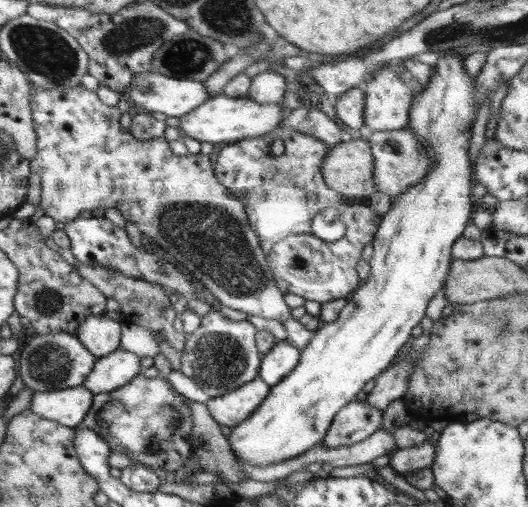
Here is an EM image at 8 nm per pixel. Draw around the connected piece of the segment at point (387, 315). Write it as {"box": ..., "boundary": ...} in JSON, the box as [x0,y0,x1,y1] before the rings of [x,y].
{"box":[226,49,478,466],"boundary":[[[454,49],[445,50],[448,54],[440,57],[433,65],[434,73],[429,84],[423,92],[413,97],[409,112],[407,127],[411,128],[419,144],[425,148],[432,166],[431,173],[393,199],[391,208],[381,216],[378,231],[372,240],[375,251],[368,263],[369,279],[347,296],[346,305],[337,320],[323,324],[315,331],[313,338],[300,351],[295,368],[279,384],[270,388],[269,395],[242,423],[231,428],[232,432],[226,437],[236,458],[248,460],[257,466],[269,466],[321,444],[334,416],[343,406],[356,399],[369,380],[377,378],[388,368],[395,356],[400,354],[403,344],[412,336],[413,327],[423,320],[431,298],[438,290],[442,290],[451,270],[453,244],[462,236],[471,220],[473,171],[467,150],[478,114],[478,104],[474,99],[474,77],[464,68],[466,56],[451,55]]]}

